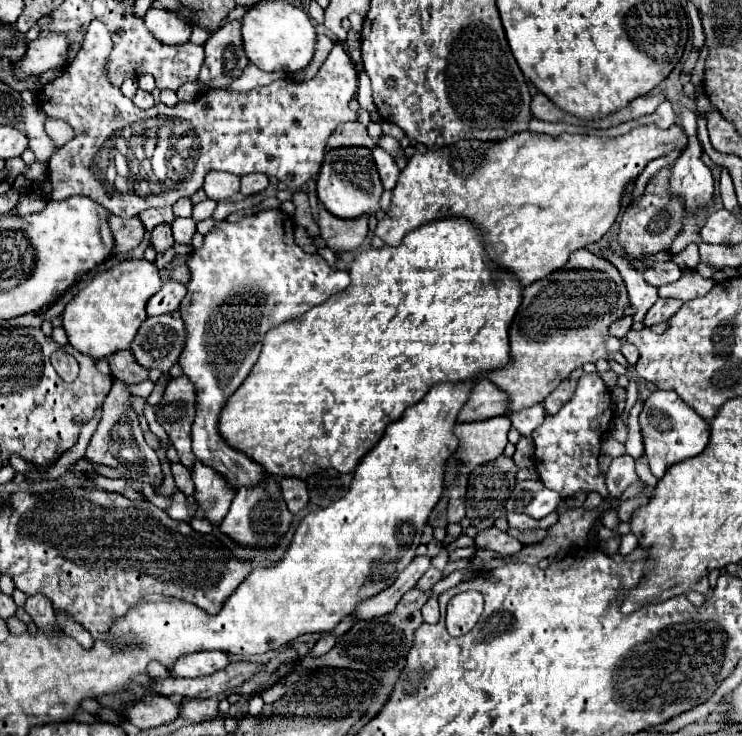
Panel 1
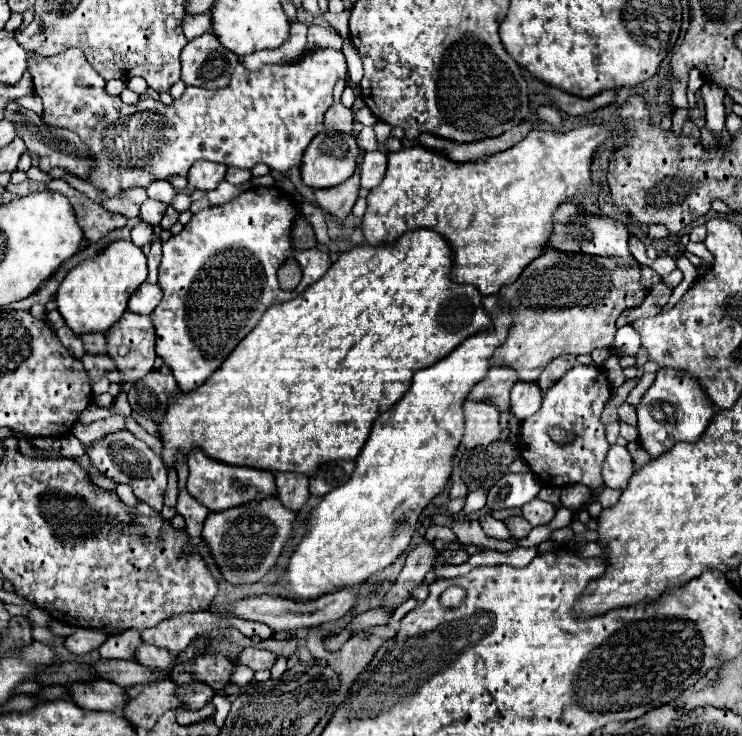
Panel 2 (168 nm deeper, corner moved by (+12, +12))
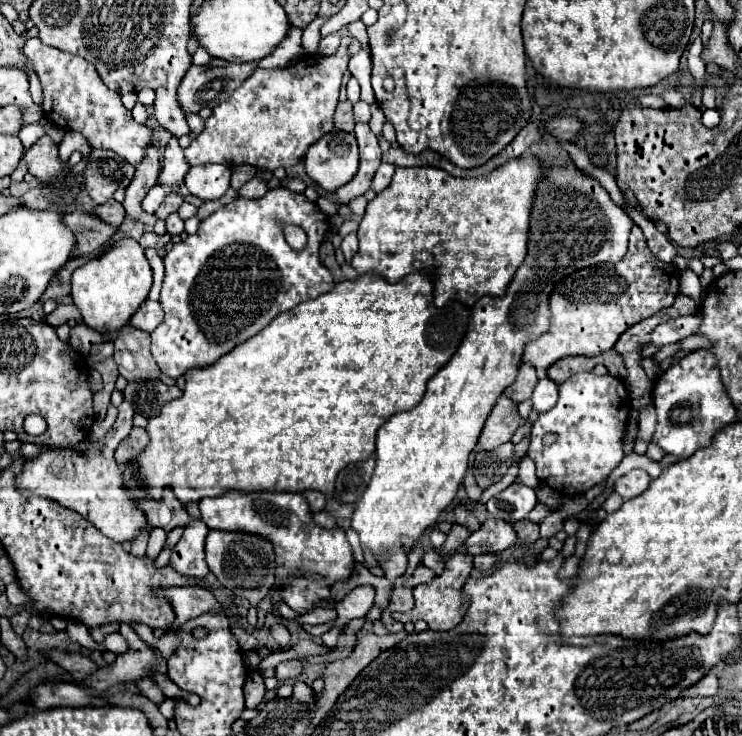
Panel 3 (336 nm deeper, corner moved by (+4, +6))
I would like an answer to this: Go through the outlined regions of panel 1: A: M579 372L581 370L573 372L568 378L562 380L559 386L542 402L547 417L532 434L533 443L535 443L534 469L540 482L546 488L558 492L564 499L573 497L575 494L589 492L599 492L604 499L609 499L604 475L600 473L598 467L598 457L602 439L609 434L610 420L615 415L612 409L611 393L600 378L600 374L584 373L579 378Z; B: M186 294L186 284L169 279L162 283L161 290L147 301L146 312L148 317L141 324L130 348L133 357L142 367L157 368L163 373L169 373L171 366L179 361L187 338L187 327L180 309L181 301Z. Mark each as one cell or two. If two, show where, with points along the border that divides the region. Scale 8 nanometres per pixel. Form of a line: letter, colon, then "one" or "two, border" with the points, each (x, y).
A: two, border (578, 377), (572, 396), (555, 413), (547, 416)
B: two, border (179, 309), (163, 313), (148, 317)

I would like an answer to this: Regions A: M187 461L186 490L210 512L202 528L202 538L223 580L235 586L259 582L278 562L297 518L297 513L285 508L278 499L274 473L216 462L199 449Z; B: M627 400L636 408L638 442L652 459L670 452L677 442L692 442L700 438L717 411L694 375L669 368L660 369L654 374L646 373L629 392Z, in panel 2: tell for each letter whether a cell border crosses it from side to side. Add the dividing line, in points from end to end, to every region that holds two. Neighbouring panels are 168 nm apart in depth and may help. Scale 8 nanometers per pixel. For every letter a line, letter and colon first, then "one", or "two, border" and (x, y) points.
A: two, border (277, 498), (267, 497), (249, 501), (210, 513)
B: two, border (656, 373), (653, 381), (637, 402), (636, 407)

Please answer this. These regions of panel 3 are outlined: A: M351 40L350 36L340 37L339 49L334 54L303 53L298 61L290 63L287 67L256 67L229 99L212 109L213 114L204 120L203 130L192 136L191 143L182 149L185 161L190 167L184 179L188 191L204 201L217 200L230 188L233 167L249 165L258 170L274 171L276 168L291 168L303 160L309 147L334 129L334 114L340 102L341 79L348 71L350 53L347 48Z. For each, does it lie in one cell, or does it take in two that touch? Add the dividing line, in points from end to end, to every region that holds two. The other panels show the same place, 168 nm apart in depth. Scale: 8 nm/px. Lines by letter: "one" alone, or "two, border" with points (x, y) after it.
A: two, border (190, 168), (199, 164), (217, 162), (227, 165), (231, 169)

